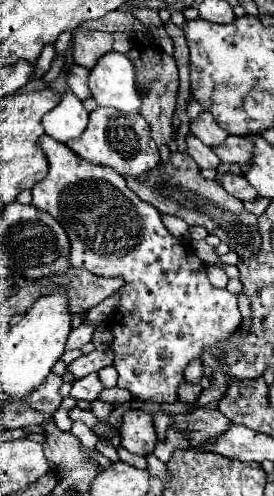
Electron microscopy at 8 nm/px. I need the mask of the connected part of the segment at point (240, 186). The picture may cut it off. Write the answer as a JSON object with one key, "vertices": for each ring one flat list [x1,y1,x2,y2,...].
{"vertices":[[224,173,224,175,222,175,222,187,224,187,230,195,238,197,240,201,254,201,254,199,258,197,258,193,254,193,252,185,246,181,244,175]]}

